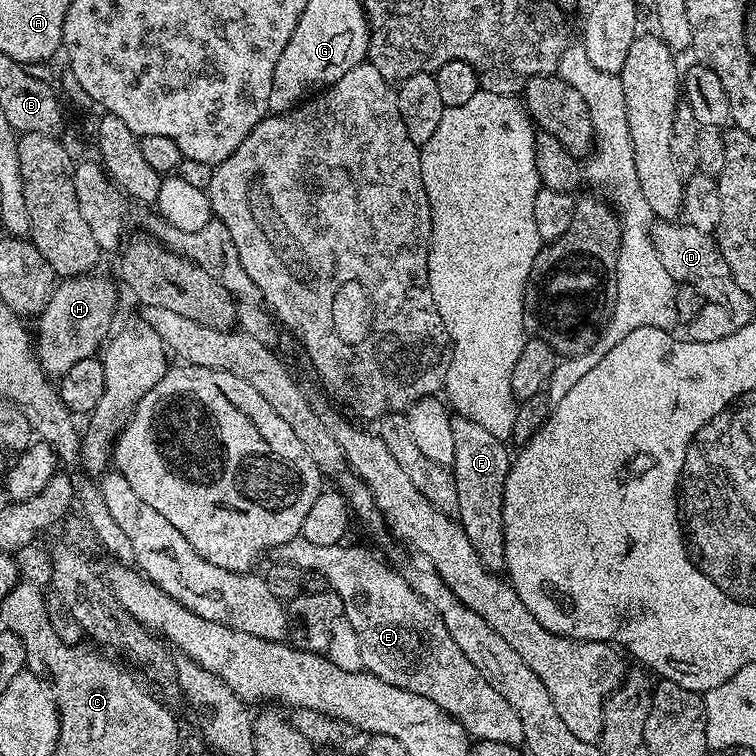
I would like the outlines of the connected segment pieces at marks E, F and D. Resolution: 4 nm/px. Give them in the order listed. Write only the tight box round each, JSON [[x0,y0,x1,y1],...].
[[274,534,523,745],[450,416,510,573],[650,220,754,325]]

